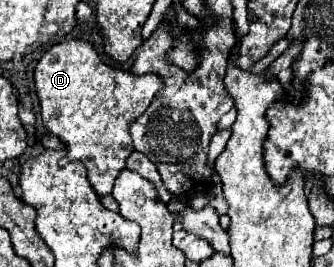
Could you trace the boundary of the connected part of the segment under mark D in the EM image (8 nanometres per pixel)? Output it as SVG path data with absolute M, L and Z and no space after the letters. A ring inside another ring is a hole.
M64 40L44 52L36 64L34 82L44 126L60 138L70 160L84 162L96 196L110 196L114 180L126 168L128 154L134 152L128 126L142 116L152 98L162 90L160 76L134 76L132 72L112 68L102 62L92 42Z

